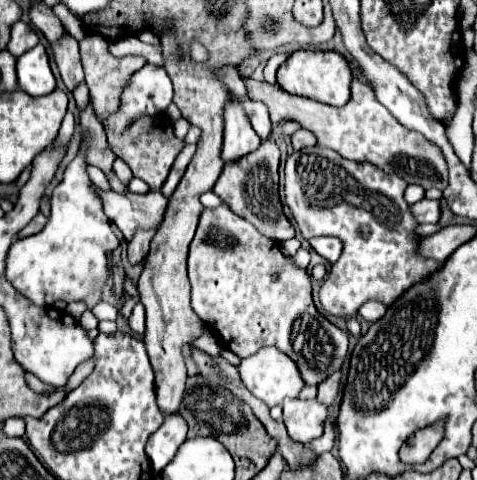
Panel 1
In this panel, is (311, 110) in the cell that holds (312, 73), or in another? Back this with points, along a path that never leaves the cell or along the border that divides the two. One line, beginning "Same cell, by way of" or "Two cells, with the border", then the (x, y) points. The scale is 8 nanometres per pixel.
Two cells, with the border (277, 84), (284, 91), (292, 93), (292, 95), (301, 95), (329, 106), (342, 107), (342, 105), (345, 105), (350, 100), (353, 78)

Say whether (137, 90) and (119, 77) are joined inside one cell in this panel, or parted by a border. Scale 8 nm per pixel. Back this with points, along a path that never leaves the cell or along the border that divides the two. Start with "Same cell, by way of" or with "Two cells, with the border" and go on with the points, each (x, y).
Two cells, with the border (103, 122), (118, 112), (122, 93), (130, 84), (132, 75), (137, 73), (147, 62)

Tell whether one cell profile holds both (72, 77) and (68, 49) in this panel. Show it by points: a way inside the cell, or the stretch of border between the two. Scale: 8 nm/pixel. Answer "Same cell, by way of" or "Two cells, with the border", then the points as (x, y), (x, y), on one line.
Same cell, by way of (66, 65)

